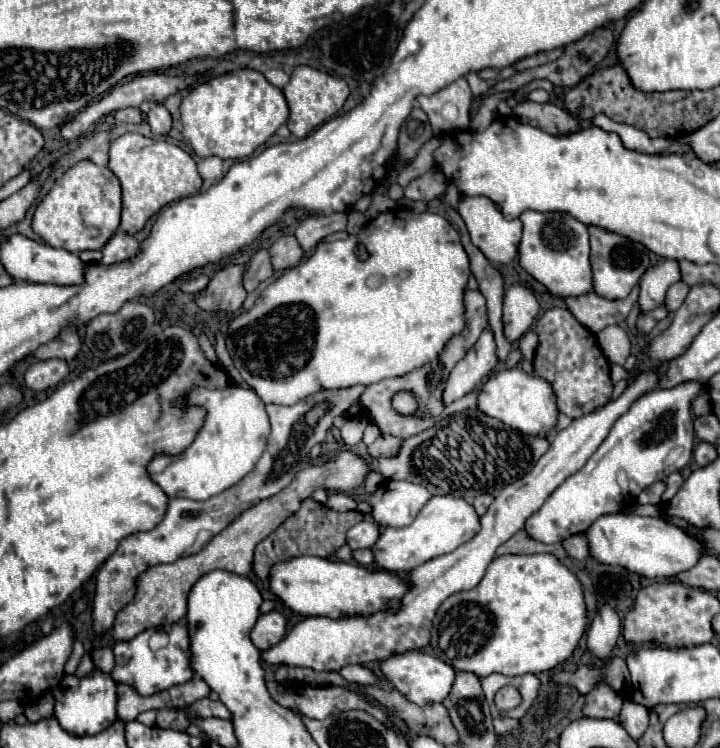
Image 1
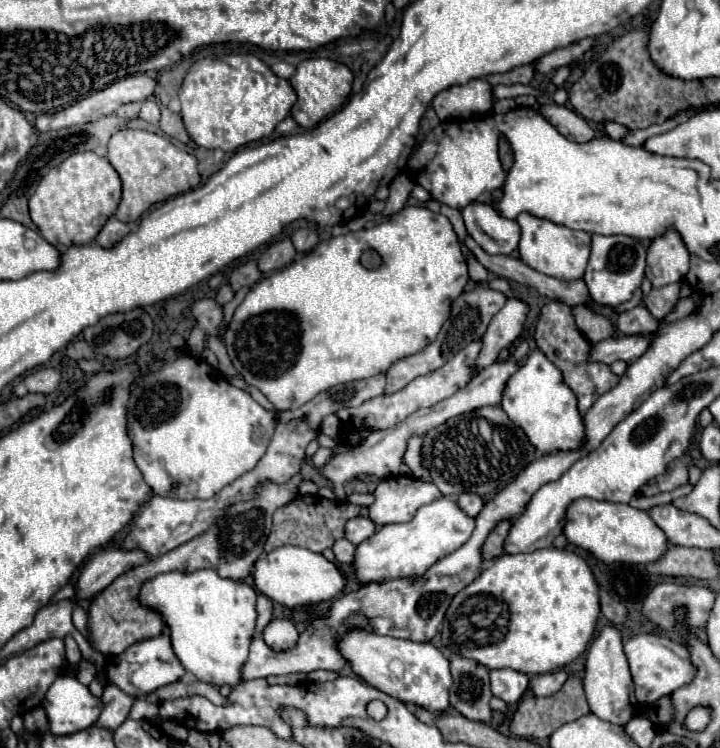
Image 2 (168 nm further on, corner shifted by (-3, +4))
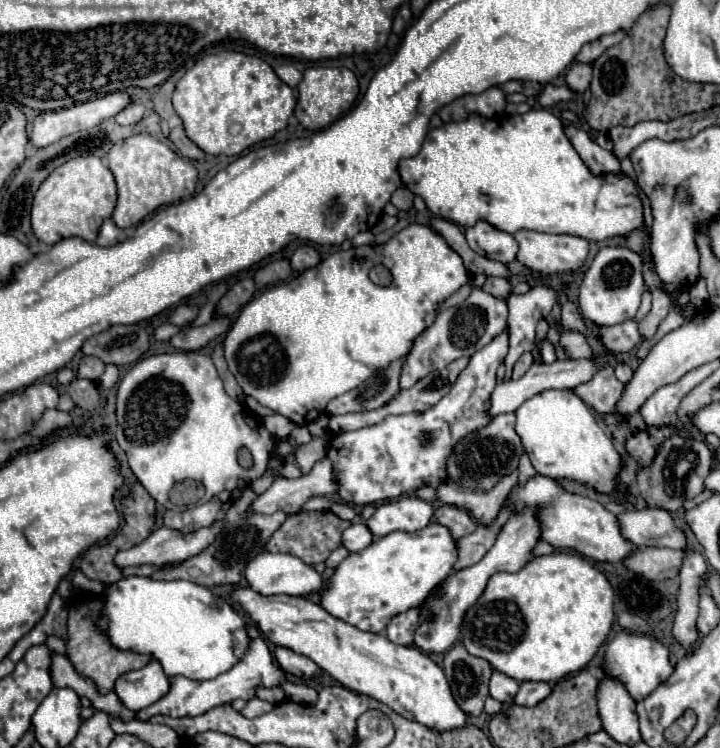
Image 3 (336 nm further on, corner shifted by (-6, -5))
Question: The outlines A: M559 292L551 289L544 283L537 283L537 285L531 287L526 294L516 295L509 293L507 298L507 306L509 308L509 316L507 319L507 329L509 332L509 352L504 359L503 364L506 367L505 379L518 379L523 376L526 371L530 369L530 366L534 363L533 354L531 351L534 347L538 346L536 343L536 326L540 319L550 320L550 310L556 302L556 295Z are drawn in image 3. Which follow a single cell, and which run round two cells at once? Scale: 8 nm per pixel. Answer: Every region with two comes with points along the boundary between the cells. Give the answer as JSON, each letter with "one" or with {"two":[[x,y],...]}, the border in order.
{"A":{"two":[[530,351],[526,351],[514,363],[510,374],[511,378]]}}

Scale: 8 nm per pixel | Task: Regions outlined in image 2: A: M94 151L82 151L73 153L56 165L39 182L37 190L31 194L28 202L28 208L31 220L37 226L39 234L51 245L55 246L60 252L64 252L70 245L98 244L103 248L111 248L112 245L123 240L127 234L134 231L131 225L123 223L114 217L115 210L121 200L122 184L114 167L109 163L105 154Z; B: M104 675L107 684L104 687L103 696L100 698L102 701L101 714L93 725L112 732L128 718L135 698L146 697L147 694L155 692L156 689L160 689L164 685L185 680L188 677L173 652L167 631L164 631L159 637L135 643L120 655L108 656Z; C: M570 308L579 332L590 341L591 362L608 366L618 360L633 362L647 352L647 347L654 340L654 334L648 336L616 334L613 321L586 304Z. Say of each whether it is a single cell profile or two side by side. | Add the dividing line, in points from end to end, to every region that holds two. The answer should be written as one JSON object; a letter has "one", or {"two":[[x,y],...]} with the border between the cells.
{"A":{"two":[[113,216],[102,225],[93,242]]},"B":{"two":[[107,683],[116,684],[124,692],[136,697]]},"C":{"two":[[616,334],[597,343],[590,344]]}}

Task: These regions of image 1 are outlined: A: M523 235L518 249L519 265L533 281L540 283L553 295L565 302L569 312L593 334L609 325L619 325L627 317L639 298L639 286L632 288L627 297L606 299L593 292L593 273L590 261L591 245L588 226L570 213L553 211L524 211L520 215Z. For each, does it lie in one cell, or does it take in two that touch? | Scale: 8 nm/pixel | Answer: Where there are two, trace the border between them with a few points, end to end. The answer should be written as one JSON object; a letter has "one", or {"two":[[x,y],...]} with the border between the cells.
{"A":{"two":[[592,292],[577,296],[562,299]]}}

